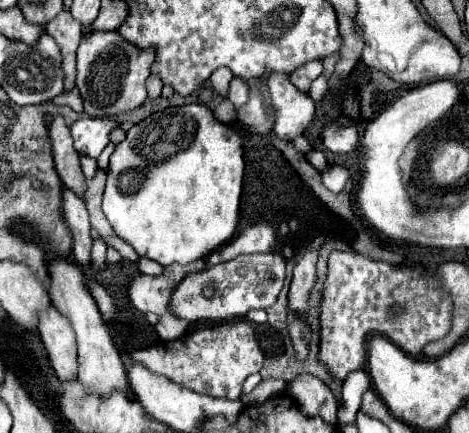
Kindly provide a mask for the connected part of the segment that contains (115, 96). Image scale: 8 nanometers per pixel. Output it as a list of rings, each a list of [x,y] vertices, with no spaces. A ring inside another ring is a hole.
[[[89,30],[83,34],[77,48],[77,88],[85,102],[87,116],[105,118],[119,116],[143,104],[147,98],[145,80],[151,74],[151,64],[155,60],[153,48],[141,50],[135,44],[129,44],[119,32],[101,32]]]

